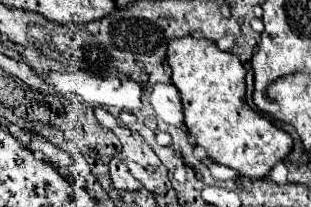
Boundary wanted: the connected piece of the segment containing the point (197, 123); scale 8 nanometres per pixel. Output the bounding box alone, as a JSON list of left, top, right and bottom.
[167,35,293,179]

